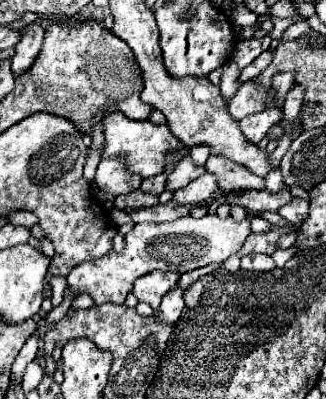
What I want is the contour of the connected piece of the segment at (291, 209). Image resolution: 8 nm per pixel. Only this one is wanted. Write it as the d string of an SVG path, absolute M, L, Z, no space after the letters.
M292 198L292 202L288 202L286 206L282 206L282 208L278 210L278 214L280 214L284 220L288 220L288 222L298 224L298 222L302 222L302 220L306 218L306 214L308 214L308 202L302 200L302 198Z

